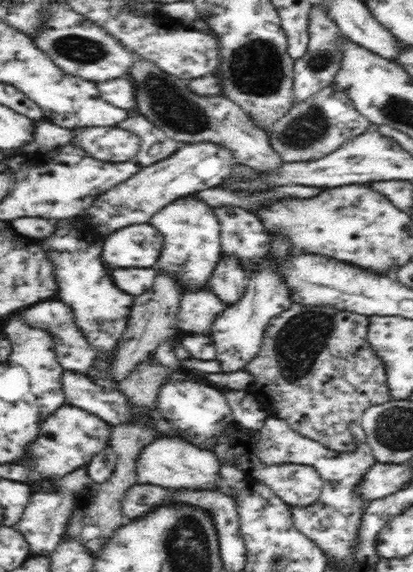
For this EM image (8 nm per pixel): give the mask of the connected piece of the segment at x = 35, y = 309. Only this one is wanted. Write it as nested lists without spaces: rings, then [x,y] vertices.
[[[43,301],[43,303],[37,303],[25,311],[25,319],[29,325],[51,331],[53,338],[55,338],[55,354],[58,363],[67,371],[86,374],[102,353],[98,353],[97,348],[89,344],[89,340],[75,325],[73,317],[73,309],[69,305],[65,305],[63,301]]]

